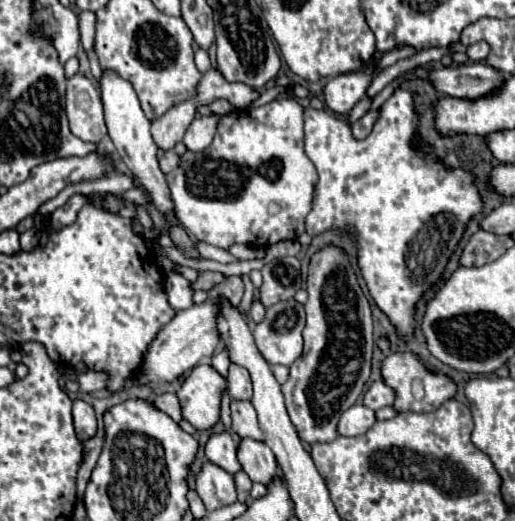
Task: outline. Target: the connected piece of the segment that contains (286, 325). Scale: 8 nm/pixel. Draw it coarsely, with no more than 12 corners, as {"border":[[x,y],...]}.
{"border":[[303,305],[267,309],[253,339],[267,363],[301,355]]}

